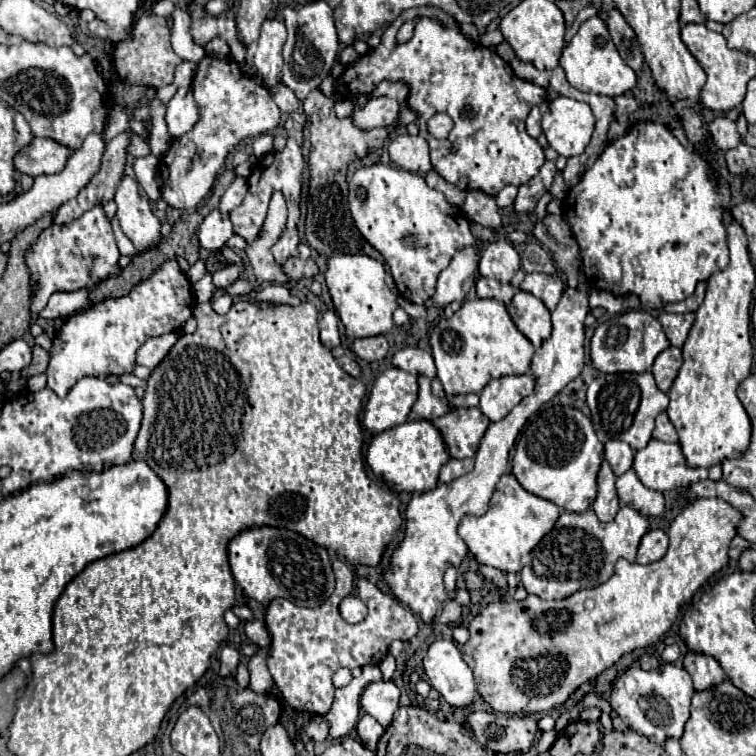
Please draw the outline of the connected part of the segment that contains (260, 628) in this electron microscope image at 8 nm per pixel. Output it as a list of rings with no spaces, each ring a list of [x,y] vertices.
[[[261,619],[245,621],[245,635],[259,647],[267,647],[269,645],[269,635],[267,635],[265,623]]]

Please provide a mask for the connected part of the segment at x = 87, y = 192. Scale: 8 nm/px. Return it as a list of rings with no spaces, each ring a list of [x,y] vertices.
[[[121,133],[109,141],[107,151],[103,155],[101,171],[89,181],[89,185],[71,201],[63,203],[53,215],[53,223],[67,225],[73,219],[81,217],[85,211],[103,205],[115,197],[115,189],[123,179],[125,163],[127,163],[127,147],[131,143],[131,133]]]

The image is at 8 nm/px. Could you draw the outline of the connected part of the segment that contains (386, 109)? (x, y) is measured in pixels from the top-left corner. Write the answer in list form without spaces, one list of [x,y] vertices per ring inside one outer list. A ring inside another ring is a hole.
[[[371,97],[363,109],[355,109],[353,121],[359,129],[385,127],[395,123],[399,115],[399,103],[391,97]]]

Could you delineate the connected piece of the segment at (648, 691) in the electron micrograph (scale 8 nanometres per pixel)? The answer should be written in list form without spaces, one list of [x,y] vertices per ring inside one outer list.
[[[665,663],[659,669],[643,671],[639,667],[629,667],[623,675],[617,677],[611,693],[611,707],[623,719],[623,723],[645,735],[649,741],[657,743],[657,729],[665,731],[667,737],[679,739],[683,735],[683,727],[689,721],[689,705],[693,697],[693,681],[683,667],[673,663]]]

